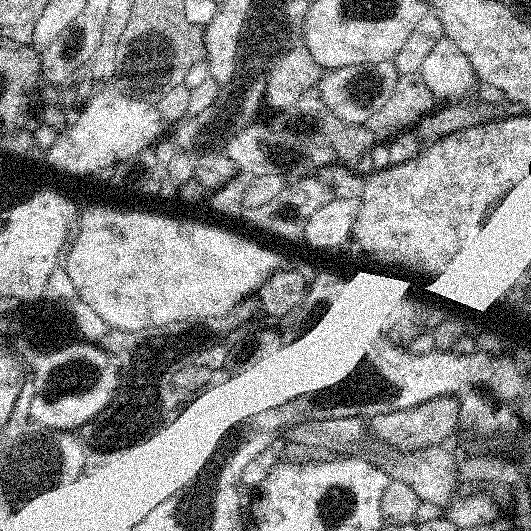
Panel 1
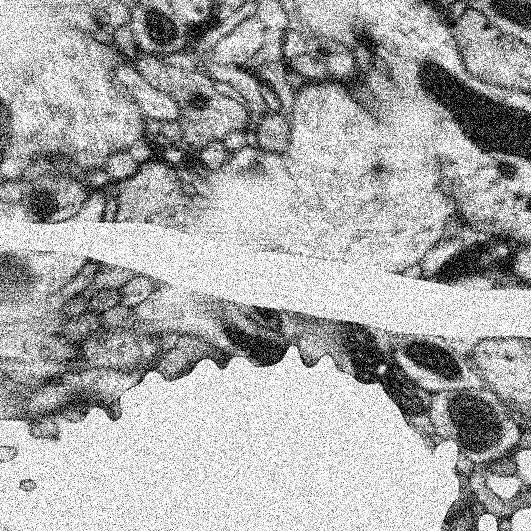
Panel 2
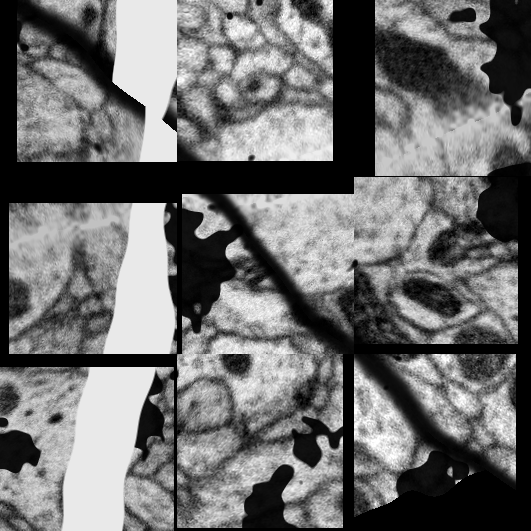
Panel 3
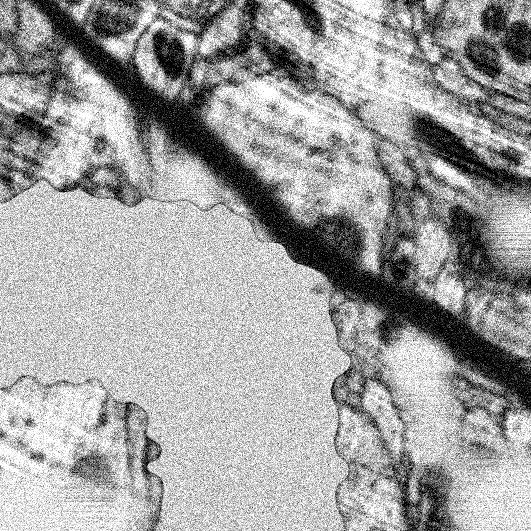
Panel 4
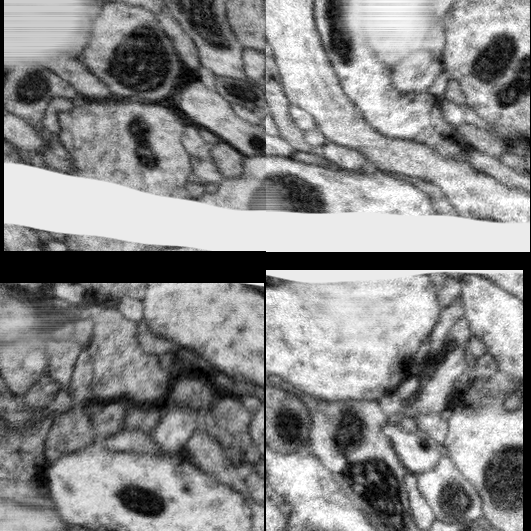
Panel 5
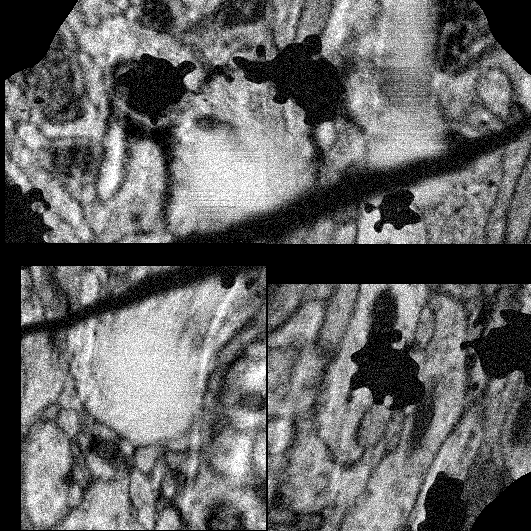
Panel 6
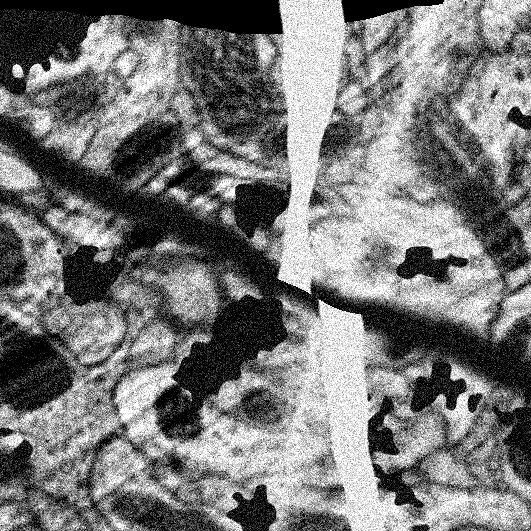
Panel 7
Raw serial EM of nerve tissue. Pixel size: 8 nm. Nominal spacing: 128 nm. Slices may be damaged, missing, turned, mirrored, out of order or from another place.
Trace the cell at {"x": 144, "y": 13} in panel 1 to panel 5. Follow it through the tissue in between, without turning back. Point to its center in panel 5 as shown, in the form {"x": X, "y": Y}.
{"x": 246, "y": 15}

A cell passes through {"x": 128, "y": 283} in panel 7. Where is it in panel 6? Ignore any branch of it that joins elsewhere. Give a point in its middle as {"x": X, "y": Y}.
{"x": 351, "y": 149}

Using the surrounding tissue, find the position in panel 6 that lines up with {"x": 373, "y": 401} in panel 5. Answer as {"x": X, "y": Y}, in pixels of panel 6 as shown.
{"x": 165, "y": 452}

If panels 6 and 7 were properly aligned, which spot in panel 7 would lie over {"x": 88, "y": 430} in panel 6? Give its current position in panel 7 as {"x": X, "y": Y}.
{"x": 520, "y": 330}

